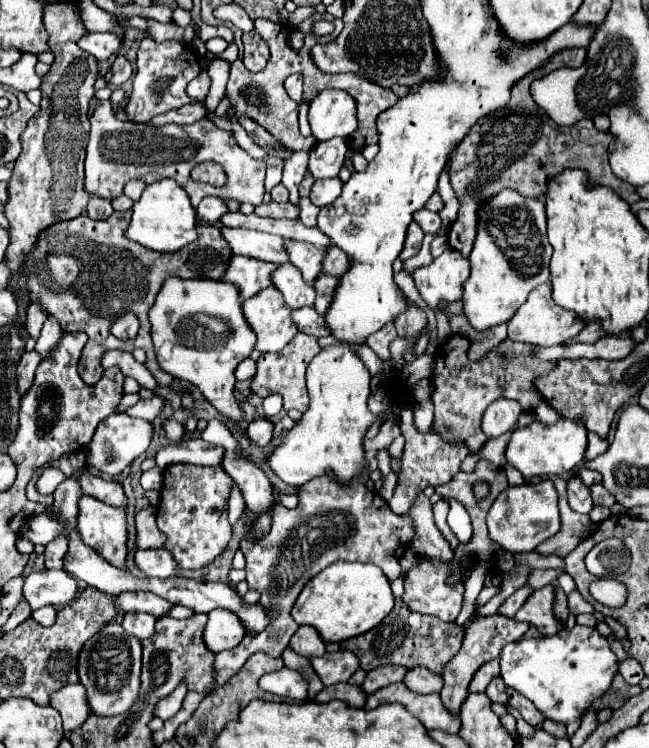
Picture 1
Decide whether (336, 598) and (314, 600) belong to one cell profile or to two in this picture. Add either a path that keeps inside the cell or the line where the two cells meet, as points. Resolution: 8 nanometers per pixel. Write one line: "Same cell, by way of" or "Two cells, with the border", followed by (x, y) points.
Same cell, by way of (325, 601)

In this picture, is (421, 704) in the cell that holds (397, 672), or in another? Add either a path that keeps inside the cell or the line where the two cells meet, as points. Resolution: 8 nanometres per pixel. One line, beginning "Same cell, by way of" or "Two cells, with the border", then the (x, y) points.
Two cells, with the border (368, 696), (371, 693), (374, 693), (375, 691), (382, 689), (383, 687), (387, 687), (387, 685), (403, 682)

